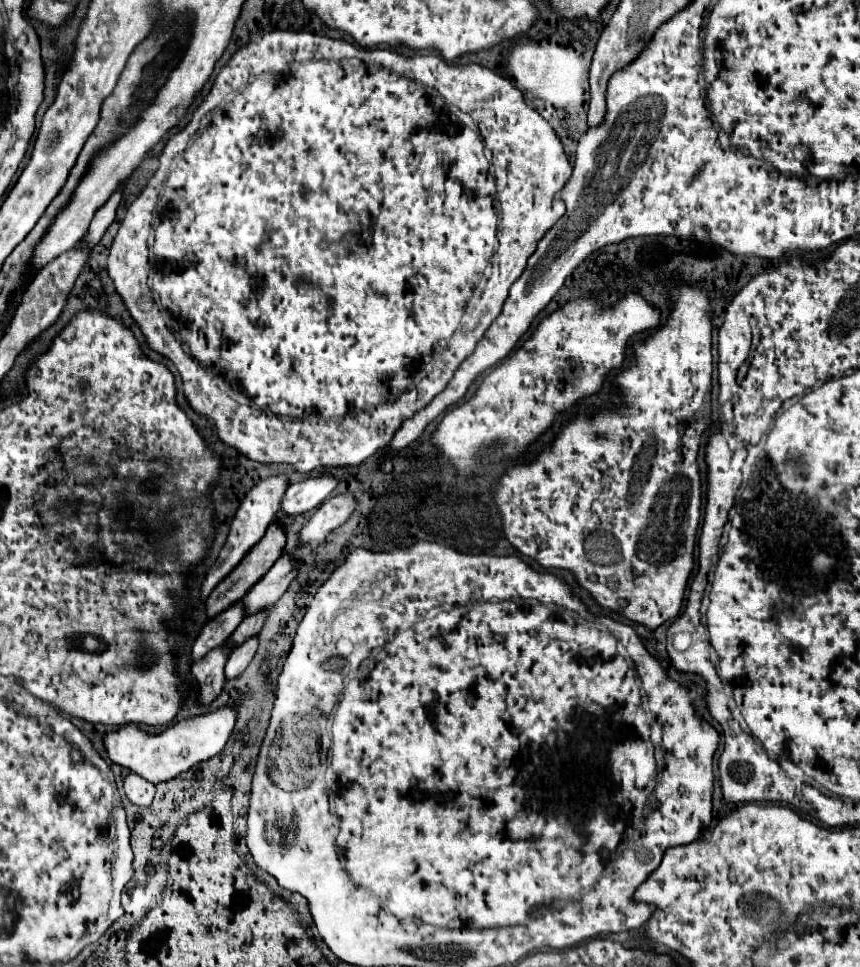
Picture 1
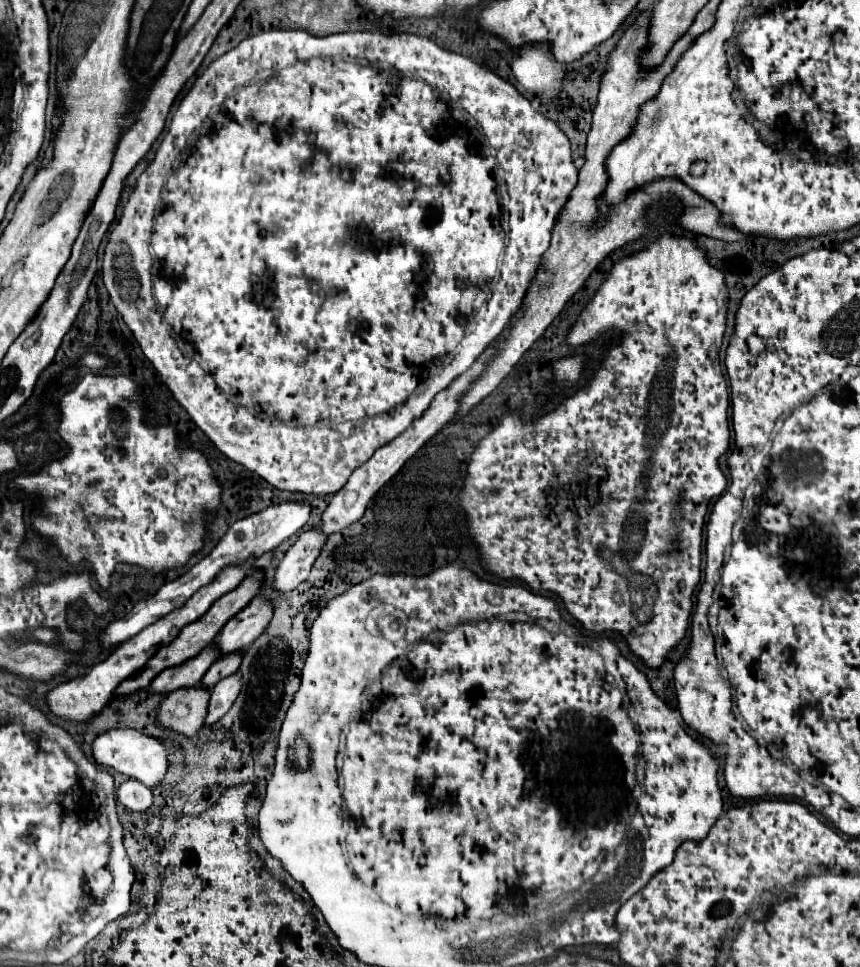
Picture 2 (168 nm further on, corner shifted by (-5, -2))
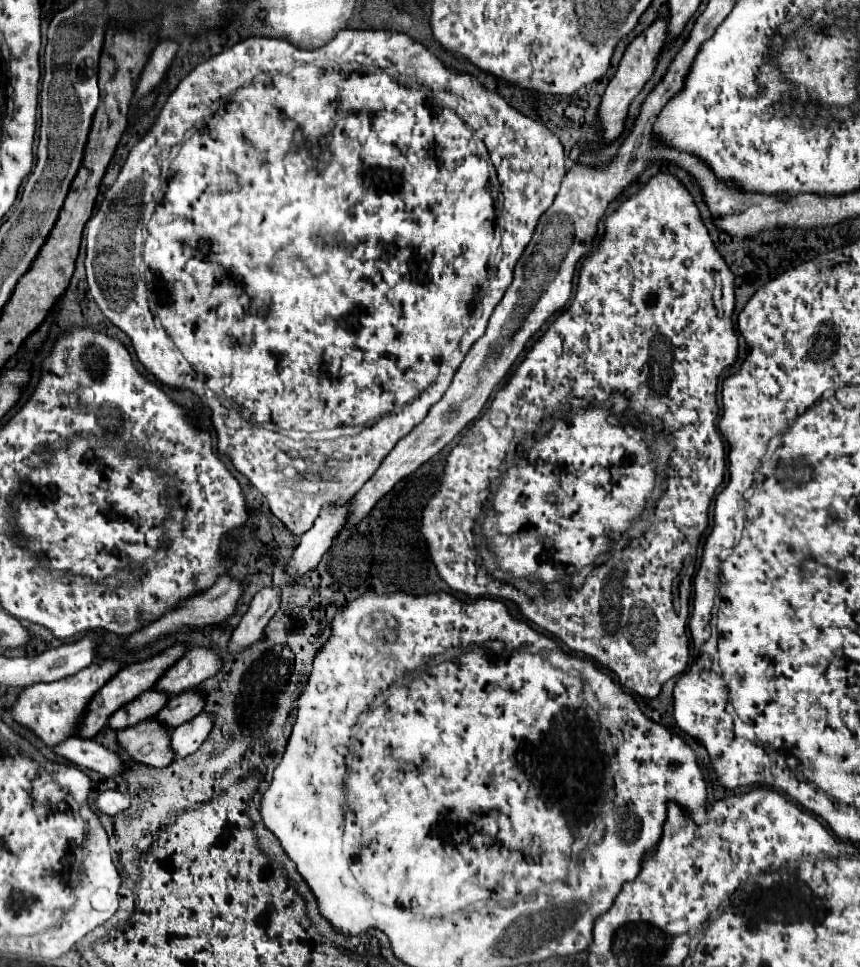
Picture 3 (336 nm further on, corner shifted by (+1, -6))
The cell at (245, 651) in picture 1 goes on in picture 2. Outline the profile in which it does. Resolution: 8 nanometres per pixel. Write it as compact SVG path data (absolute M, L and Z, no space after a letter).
M238 672L224 678L222 682L218 682L212 692L210 692L210 702L208 702L208 714L206 714L206 720L204 720L204 726L214 726L216 720L220 720L228 710L230 706L234 704L236 696L238 696L238 690L240 690L240 678L238 678Z

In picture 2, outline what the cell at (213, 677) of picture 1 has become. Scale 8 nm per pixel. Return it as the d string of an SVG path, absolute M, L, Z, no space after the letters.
M202 686L184 688L184 690L180 688L162 698L156 710L156 720L162 728L174 730L188 738L196 736L206 718L208 700L210 700L210 692L204 690Z

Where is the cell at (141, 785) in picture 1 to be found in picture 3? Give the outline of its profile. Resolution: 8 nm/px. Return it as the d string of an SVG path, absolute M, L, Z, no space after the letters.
M106 790L106 792L100 792L98 798L96 798L96 808L102 810L104 814L118 814L118 812L124 812L130 808L130 796L120 792L120 790Z

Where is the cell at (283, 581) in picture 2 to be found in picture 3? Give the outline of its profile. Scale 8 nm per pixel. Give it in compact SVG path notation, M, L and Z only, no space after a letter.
M276 586L262 588L252 598L248 612L240 620L238 628L234 630L228 650L230 652L238 652L238 650L250 646L252 642L260 640L262 638L262 630L266 628L270 618L278 612L278 608L280 608L280 588L276 588Z

